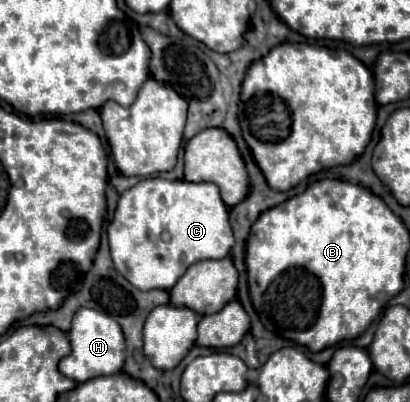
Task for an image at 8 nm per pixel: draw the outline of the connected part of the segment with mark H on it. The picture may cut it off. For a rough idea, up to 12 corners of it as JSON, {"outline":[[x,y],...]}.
{"outline":[[79,308],[59,372],[81,384],[117,374],[125,362],[121,326]]}

